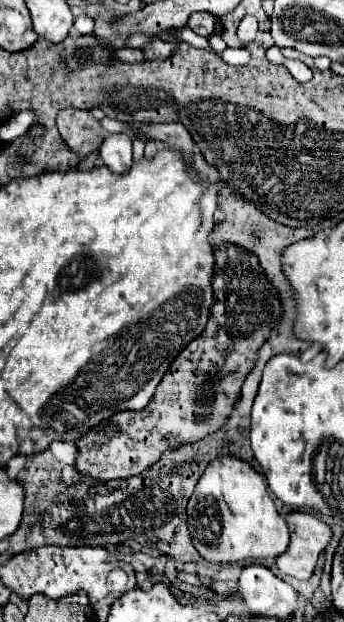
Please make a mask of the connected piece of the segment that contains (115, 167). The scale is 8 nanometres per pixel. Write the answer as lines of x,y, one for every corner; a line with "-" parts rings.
109,134
109,136
105,138
105,142
103,142
99,154
101,154
105,166
107,166
113,174
121,176
121,174
125,174
125,172
131,168
131,164
133,164
133,160
131,160
131,156
133,156
133,154
131,154
131,138
129,138
127,134

